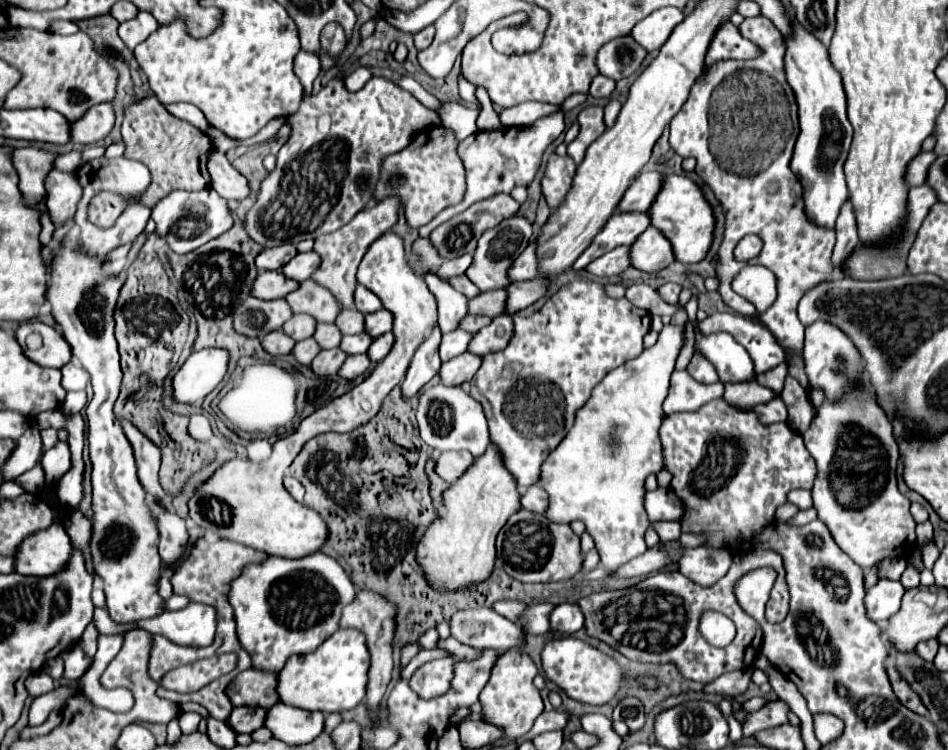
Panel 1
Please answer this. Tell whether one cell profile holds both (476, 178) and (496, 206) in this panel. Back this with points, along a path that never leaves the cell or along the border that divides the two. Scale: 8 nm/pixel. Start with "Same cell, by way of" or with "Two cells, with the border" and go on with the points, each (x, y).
Two cells, with the border (442, 224), (456, 217), (459, 213), (463, 213), (463, 211), (466, 211), (478, 202), (489, 200), (491, 197), (501, 193), (511, 194)

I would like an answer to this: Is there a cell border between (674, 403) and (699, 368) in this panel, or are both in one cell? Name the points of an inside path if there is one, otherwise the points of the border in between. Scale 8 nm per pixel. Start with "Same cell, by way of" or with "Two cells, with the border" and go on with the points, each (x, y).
Two cells, with the border (687, 369), (689, 371), (689, 375), (693, 376), (693, 379), (696, 379), (696, 381), (704, 383), (705, 385), (720, 382)

